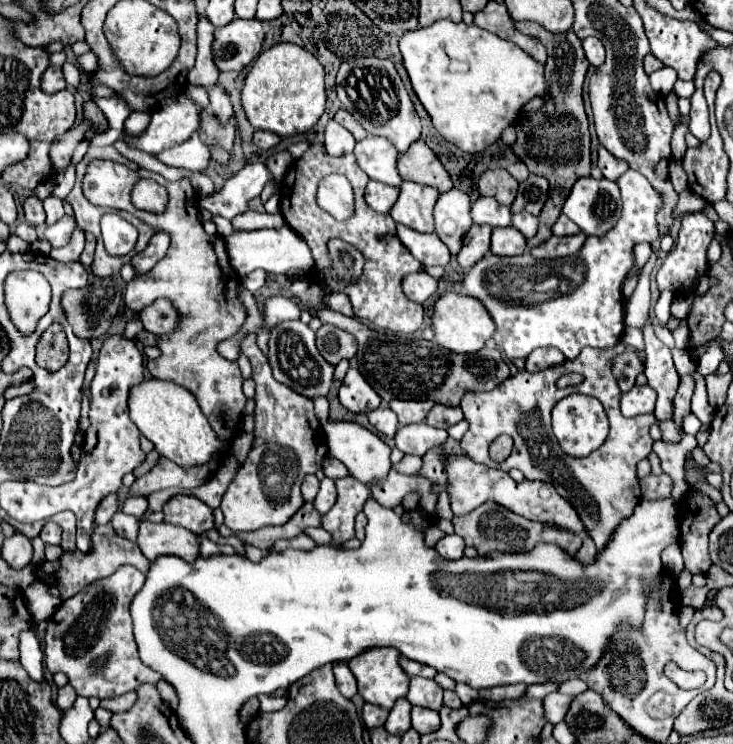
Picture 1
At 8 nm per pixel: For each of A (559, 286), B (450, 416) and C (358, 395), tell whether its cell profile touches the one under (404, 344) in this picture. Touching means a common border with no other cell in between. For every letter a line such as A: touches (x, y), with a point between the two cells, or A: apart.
A: touches (502, 353)
B: touches (446, 405)
C: touches (368, 382)

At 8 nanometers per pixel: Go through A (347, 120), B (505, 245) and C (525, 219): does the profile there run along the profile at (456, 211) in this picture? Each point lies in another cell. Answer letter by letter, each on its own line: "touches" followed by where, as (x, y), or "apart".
A: apart
B: apart
C: apart

